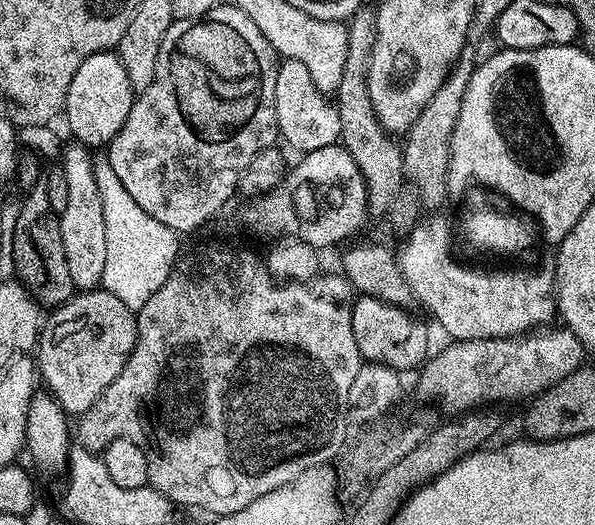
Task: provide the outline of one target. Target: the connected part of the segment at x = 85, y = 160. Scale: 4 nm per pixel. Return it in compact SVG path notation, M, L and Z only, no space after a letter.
M79 143L63 146L64 161L64 209L59 210L62 227L62 247L66 251L66 267L70 271L70 279L77 290L95 289L102 282L102 271L106 271L106 218L102 216L102 195L98 195L98 179L94 157L91 157L89 146Z

